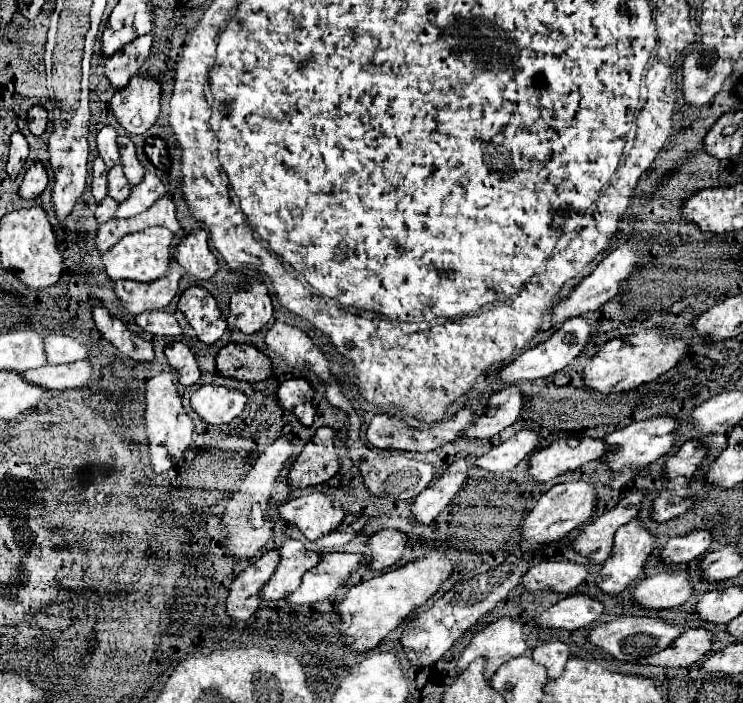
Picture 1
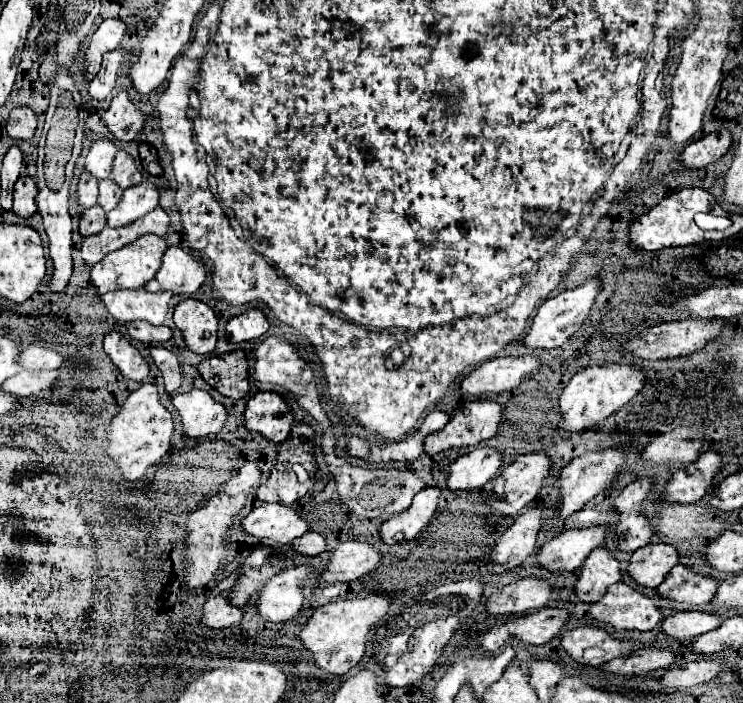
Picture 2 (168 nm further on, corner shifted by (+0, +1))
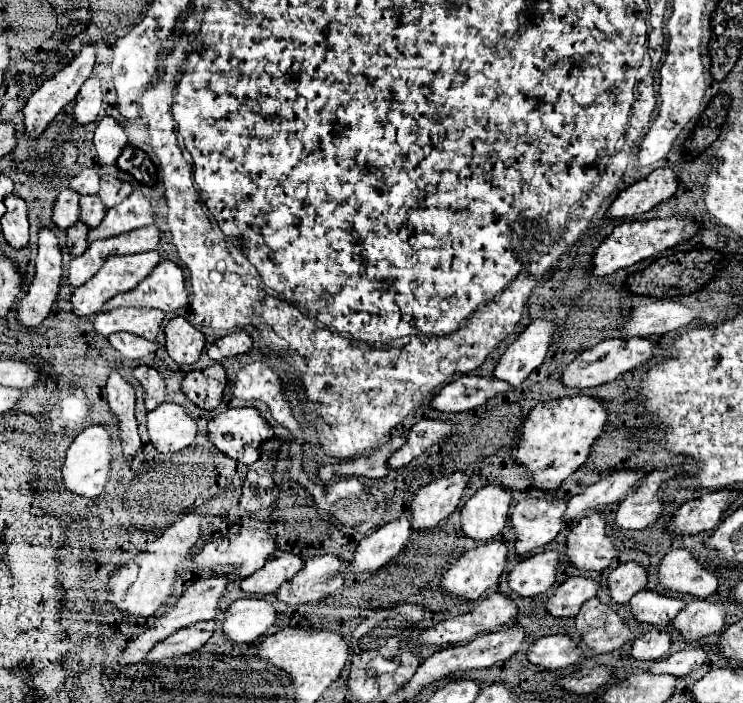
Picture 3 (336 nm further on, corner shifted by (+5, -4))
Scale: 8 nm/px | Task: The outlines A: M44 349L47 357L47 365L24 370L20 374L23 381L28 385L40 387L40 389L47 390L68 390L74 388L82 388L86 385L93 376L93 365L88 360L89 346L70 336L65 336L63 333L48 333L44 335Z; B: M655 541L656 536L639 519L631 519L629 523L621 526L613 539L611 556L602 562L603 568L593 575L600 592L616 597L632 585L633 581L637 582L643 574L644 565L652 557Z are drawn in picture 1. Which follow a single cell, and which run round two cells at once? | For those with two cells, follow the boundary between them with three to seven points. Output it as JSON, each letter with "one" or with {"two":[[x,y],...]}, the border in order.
{"A":{"two":[[87,359],[79,359],[71,363],[47,365]]},"B":"one"}

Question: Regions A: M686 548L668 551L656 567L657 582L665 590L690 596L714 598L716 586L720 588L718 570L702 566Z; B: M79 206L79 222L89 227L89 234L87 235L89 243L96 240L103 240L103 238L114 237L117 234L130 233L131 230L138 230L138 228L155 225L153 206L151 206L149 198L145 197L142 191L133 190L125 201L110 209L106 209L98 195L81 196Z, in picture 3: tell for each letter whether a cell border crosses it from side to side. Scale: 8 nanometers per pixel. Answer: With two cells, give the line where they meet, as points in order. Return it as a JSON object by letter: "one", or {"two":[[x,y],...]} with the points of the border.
{"A":"one","B":{"two":[[107,209],[100,223],[96,227],[89,229]]}}

